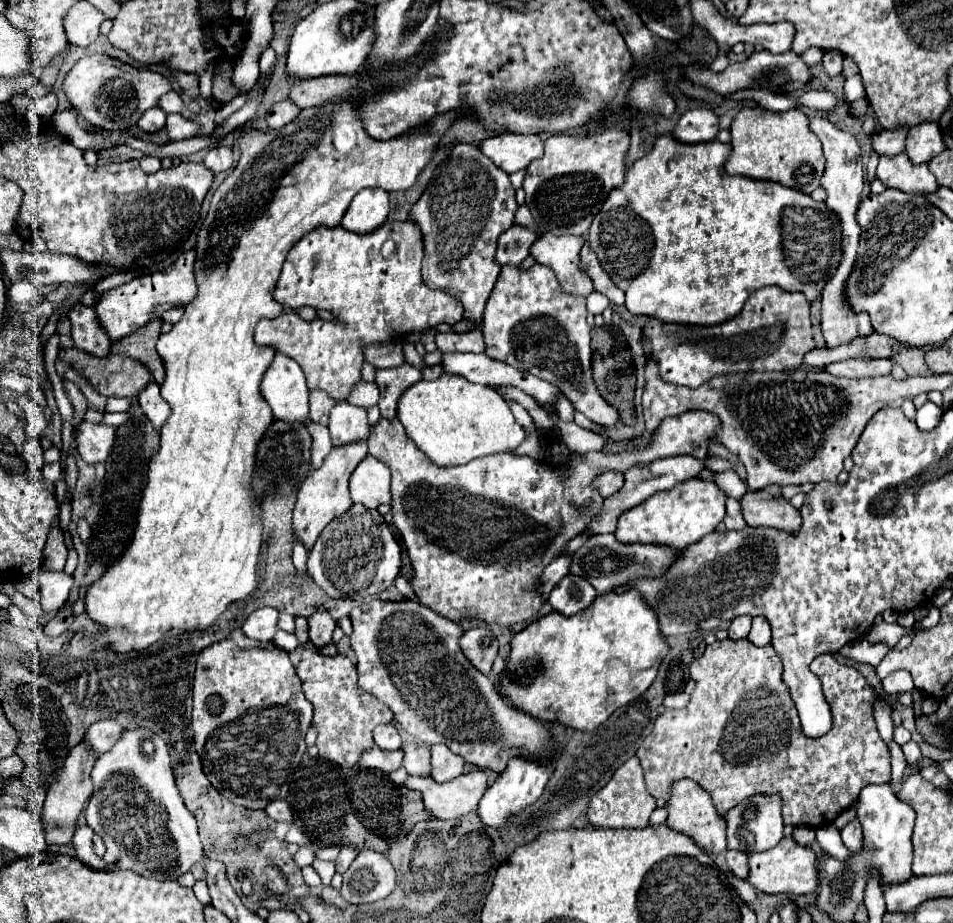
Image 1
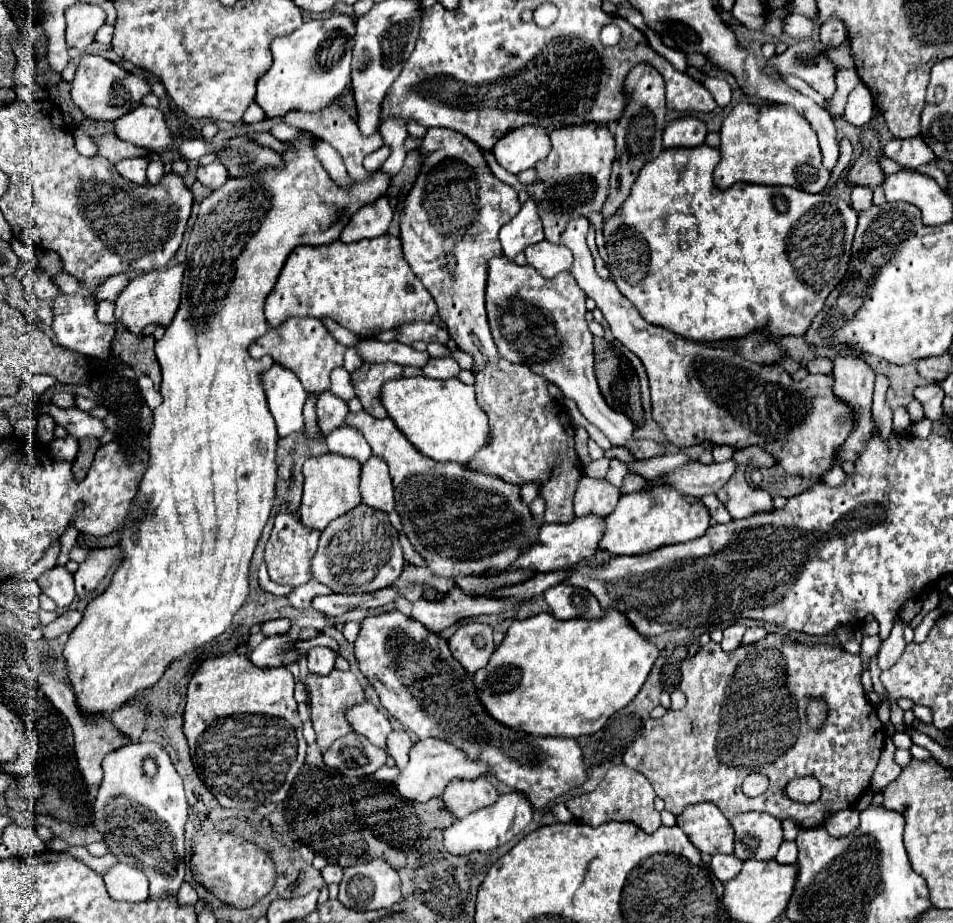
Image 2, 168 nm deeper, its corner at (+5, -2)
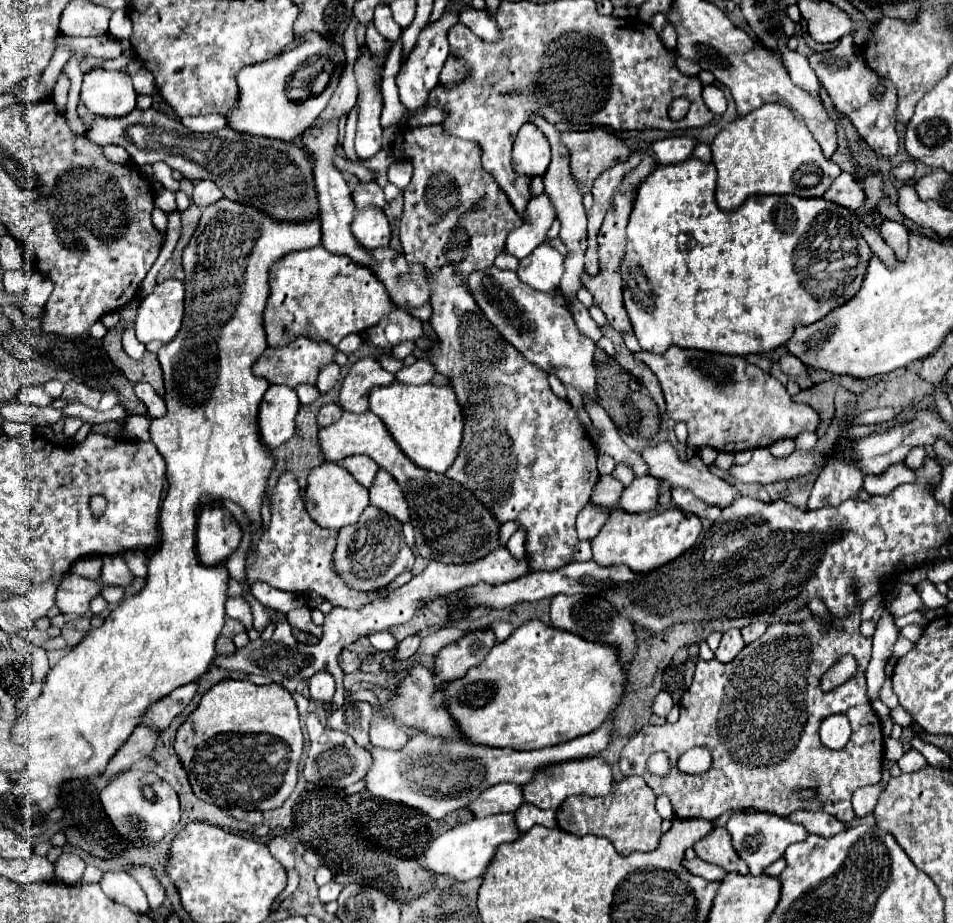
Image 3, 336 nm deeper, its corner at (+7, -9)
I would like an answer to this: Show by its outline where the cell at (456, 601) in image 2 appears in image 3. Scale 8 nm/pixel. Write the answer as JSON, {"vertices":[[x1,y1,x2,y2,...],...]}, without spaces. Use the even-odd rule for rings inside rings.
{"vertices":[[412,634,412,636,404,638,404,640,400,642,400,646,398,646,398,654,396,654,396,656,398,656,400,660,406,660,408,656,412,656,412,654,418,650,420,642,422,642,422,638,420,638,418,634]]}

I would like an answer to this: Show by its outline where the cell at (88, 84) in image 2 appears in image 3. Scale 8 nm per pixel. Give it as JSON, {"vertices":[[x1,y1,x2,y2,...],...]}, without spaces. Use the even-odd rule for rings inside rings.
{"vertices":[[92,70,84,74,80,100,94,116,124,116,136,108,136,90,124,72]]}

